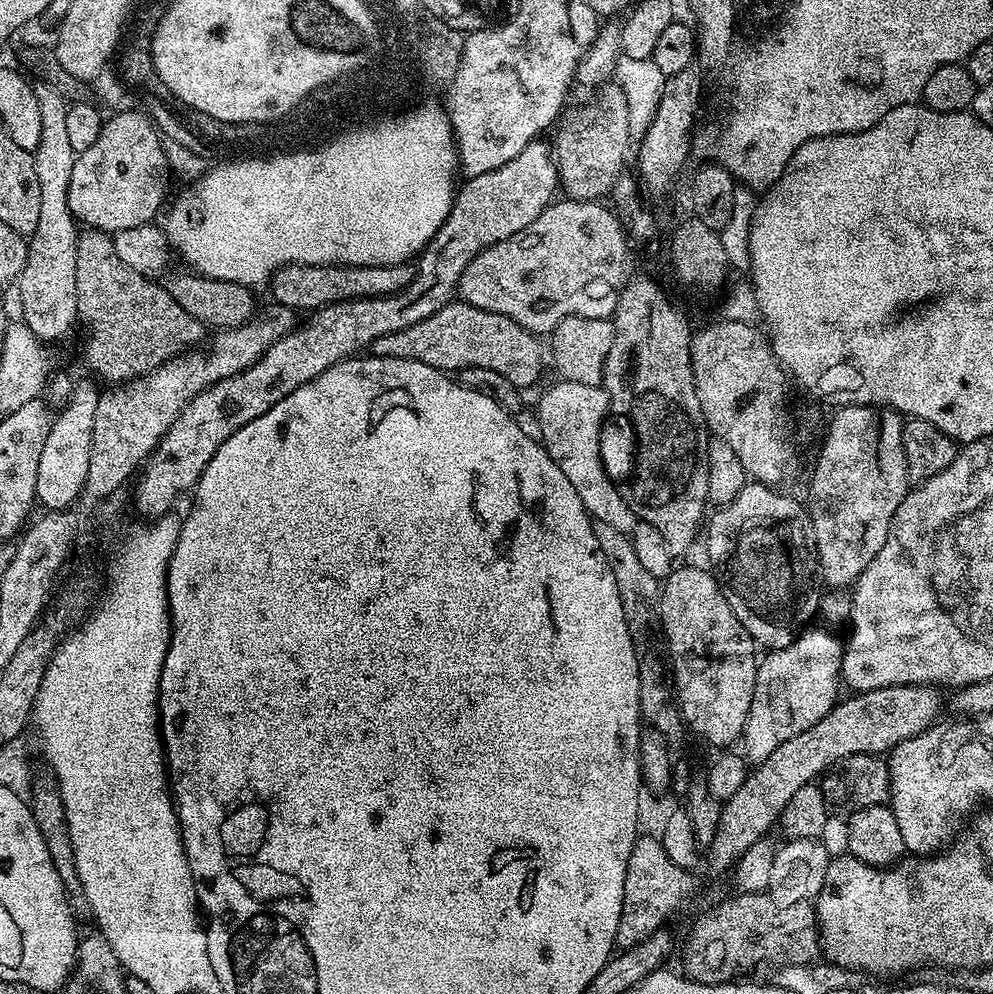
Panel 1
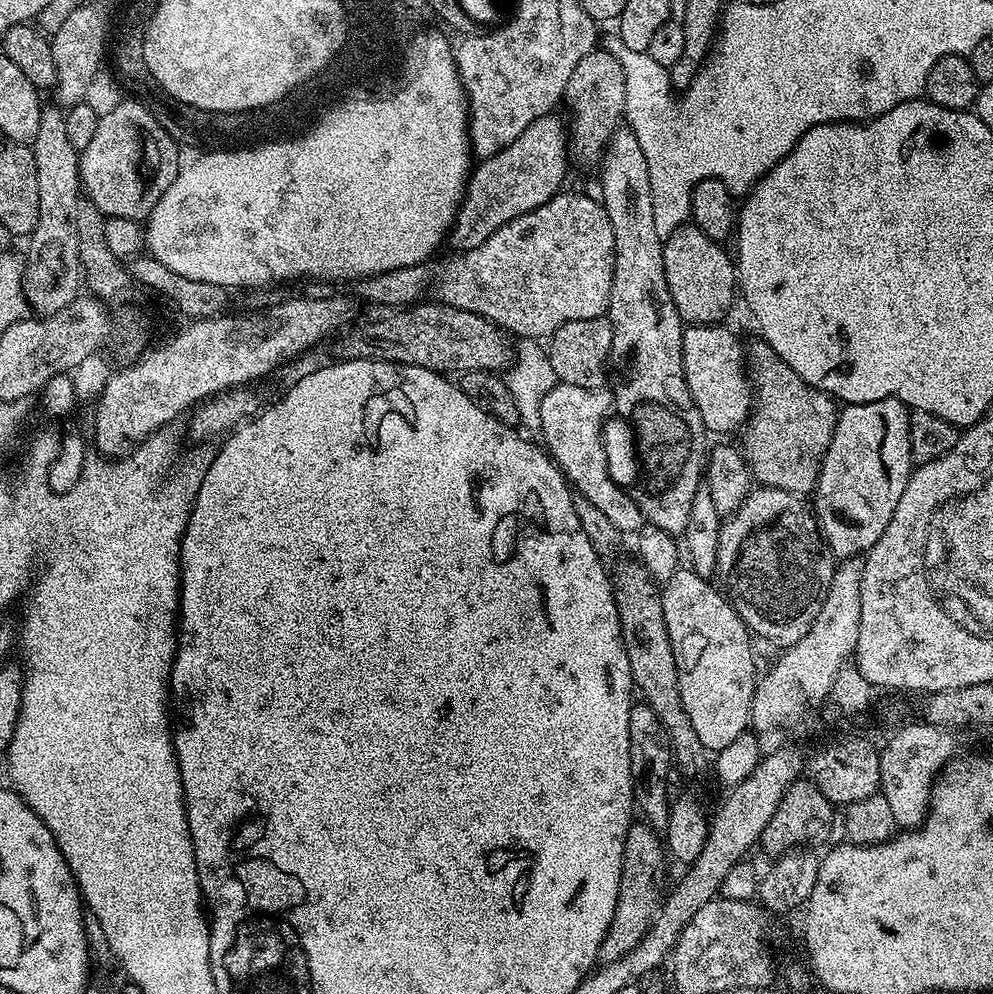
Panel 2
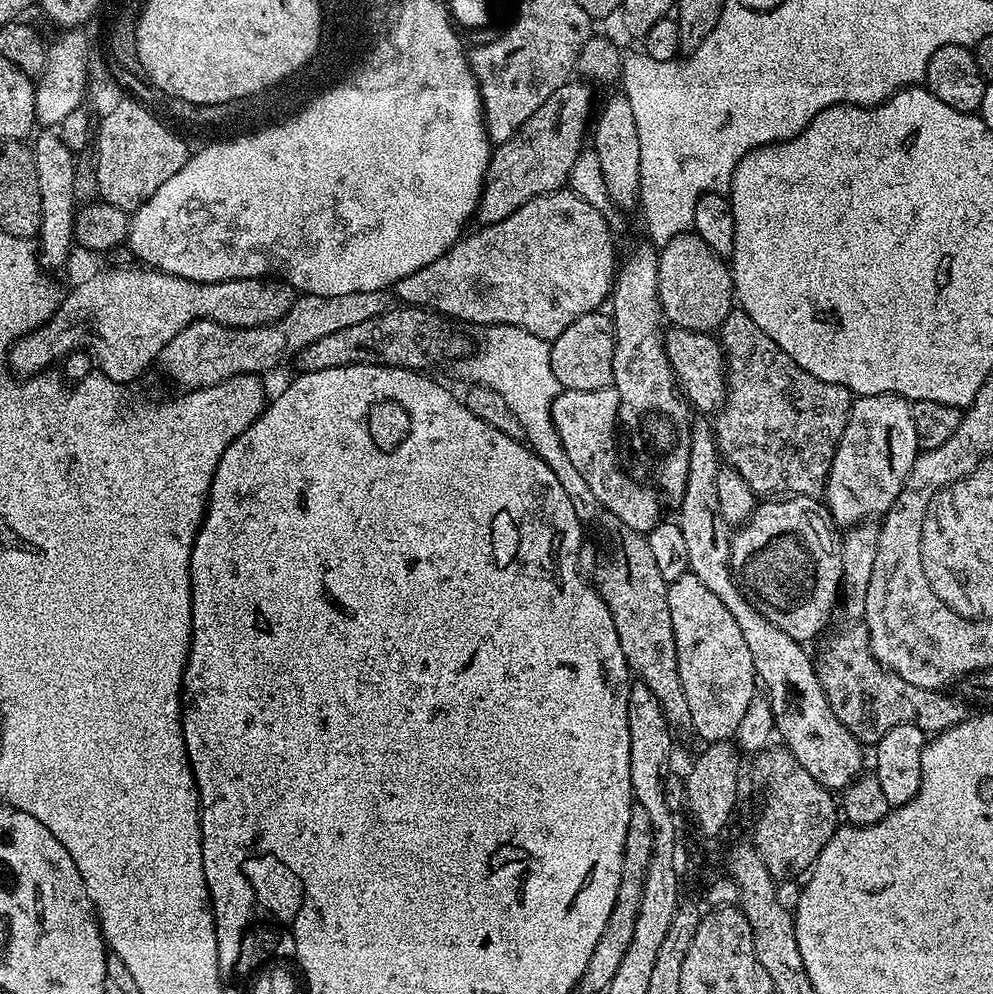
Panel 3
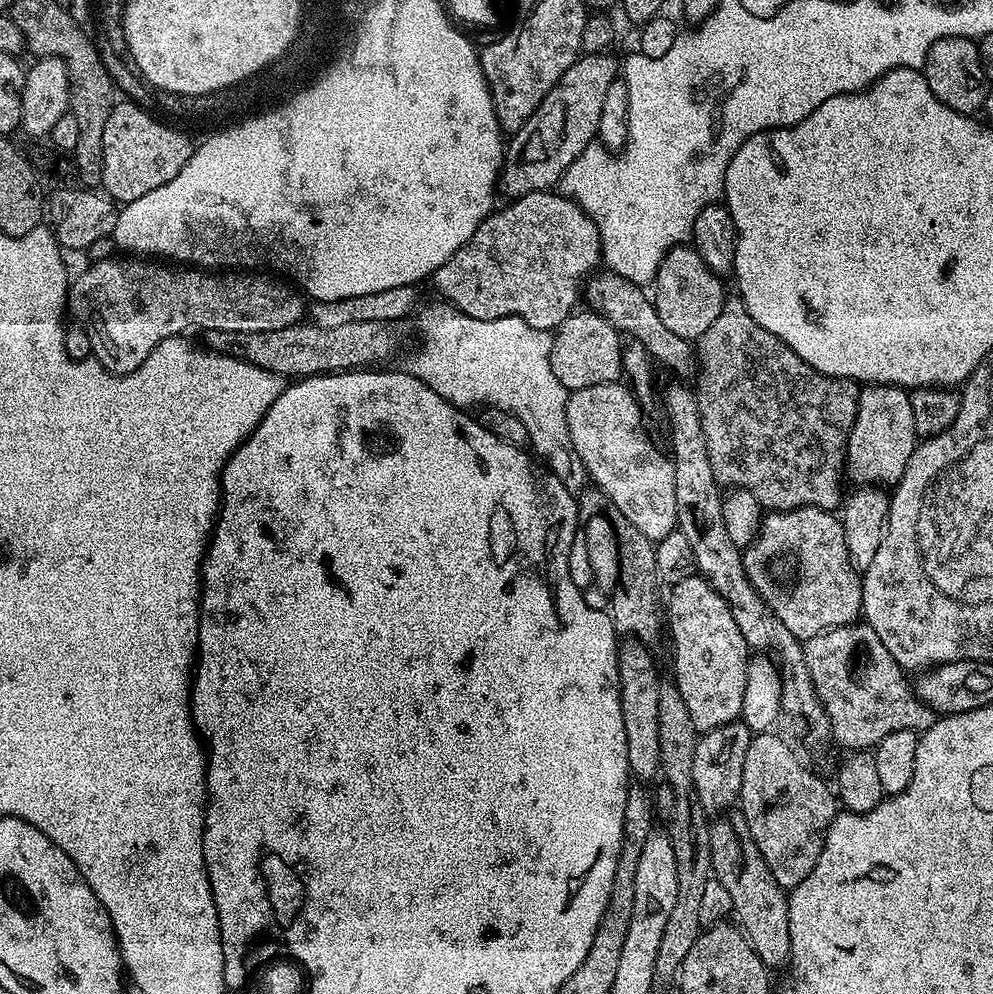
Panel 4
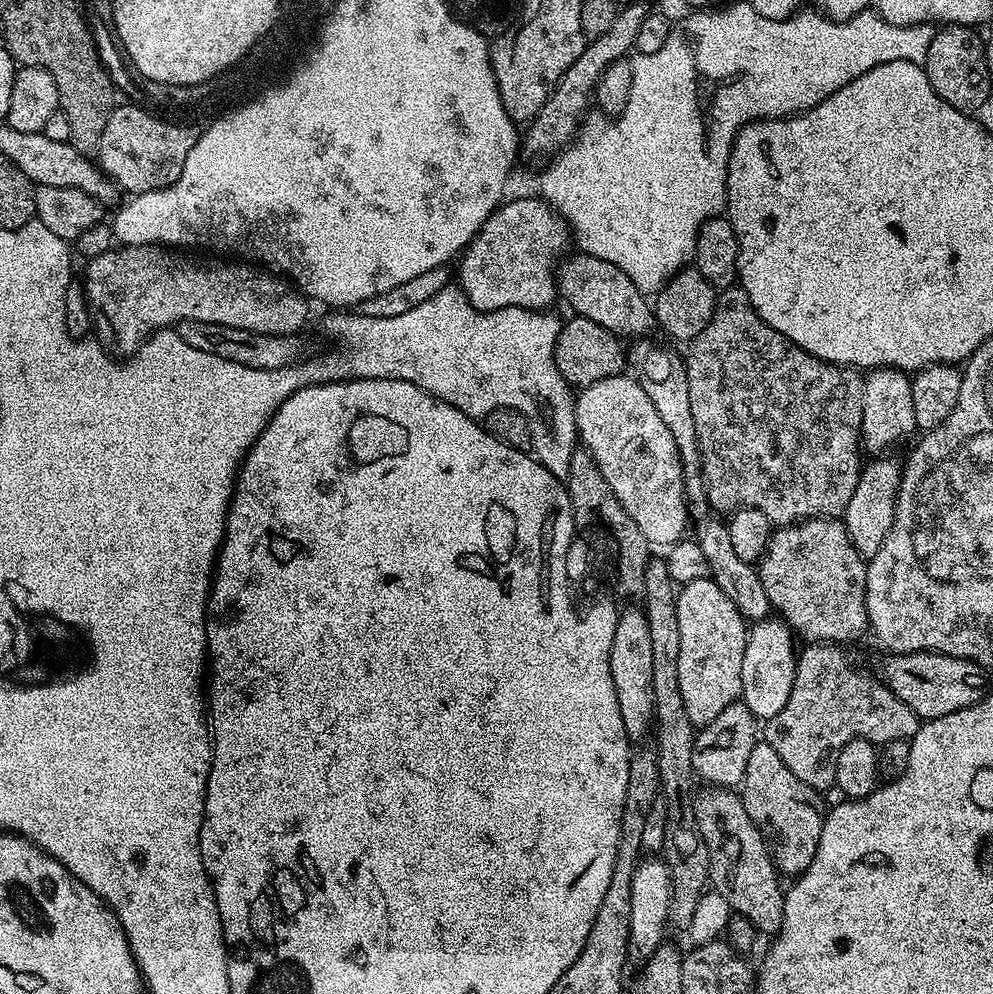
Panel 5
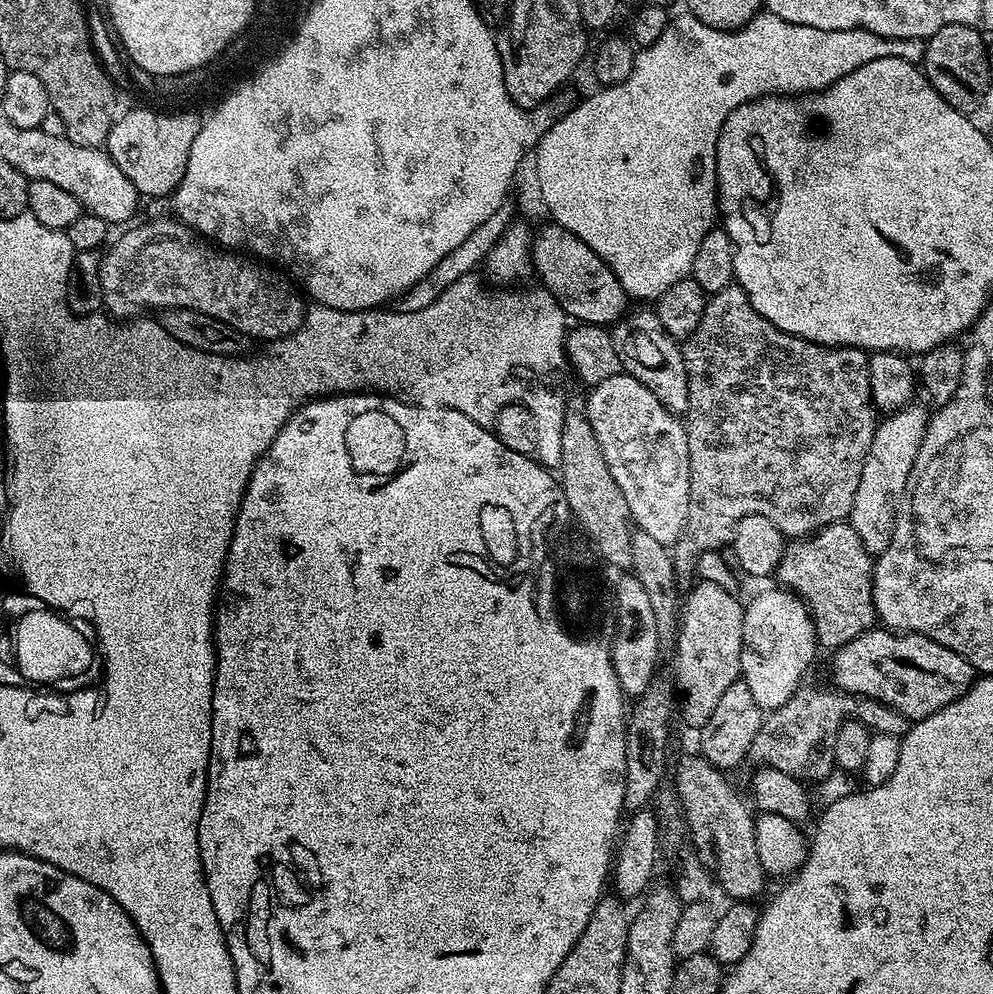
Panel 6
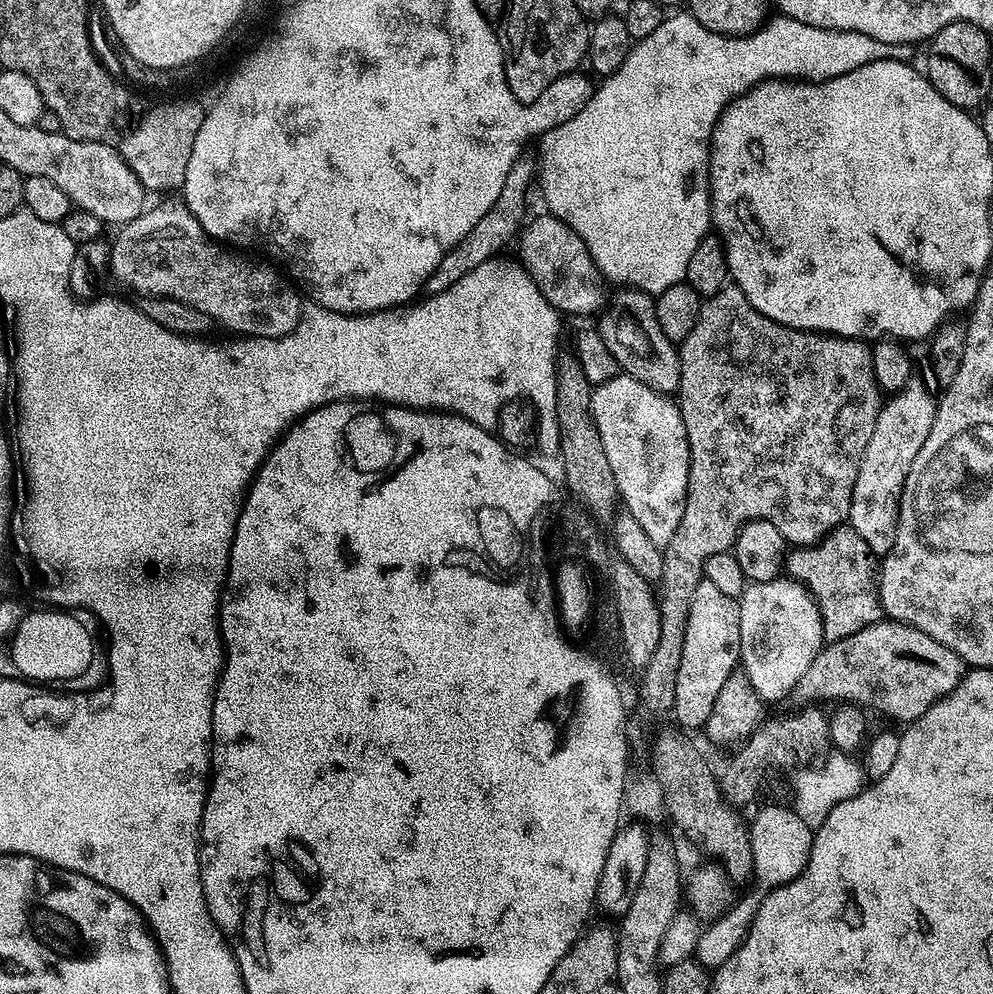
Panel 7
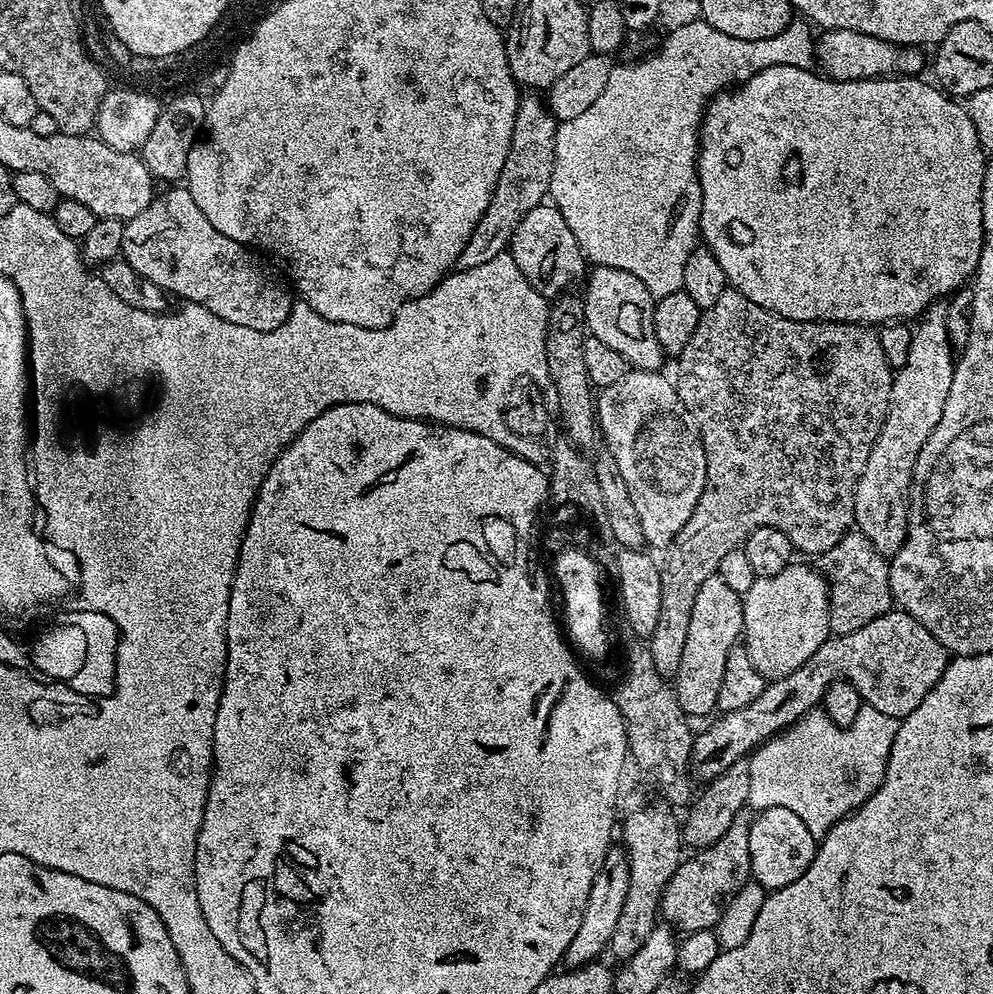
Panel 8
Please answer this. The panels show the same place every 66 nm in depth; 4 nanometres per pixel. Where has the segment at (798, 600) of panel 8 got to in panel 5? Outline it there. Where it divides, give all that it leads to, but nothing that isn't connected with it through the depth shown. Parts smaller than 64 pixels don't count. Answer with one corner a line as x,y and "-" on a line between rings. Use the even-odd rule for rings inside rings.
783,619
758,620
749,627
746,654
742,654
740,700
748,707
750,714
756,716
757,721
767,722
774,718
774,714
778,714
778,710
782,710
782,706
786,706
796,677
797,655
798,644
794,633

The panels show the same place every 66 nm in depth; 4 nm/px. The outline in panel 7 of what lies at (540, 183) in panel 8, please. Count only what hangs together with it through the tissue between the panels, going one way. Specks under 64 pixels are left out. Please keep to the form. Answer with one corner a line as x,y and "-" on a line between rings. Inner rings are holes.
521,158
514,162
510,174
506,174
506,182
502,185
502,194
498,194
498,202
494,202
494,206
490,210
486,210
486,215
479,220
478,226
474,226
474,230
470,230
468,237
462,242
458,242
458,246
454,246
454,250
444,256
436,273
428,279
426,288
429,293
435,294
454,286
454,282
458,282
458,278
470,274
470,270
482,266
482,262
497,259
503,253
500,251
511,240
513,243
517,239
518,233
523,229
526,217
529,215
528,191
531,190
532,184
534,188
537,176
537,165
532,165
527,158

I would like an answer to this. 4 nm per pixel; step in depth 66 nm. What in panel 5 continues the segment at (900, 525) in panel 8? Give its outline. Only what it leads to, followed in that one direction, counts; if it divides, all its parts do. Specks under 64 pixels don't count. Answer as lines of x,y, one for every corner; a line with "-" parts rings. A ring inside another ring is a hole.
884,454
863,465
860,469
858,486
854,486
854,495
846,506
842,517
844,529
850,534
850,542
858,550
858,554
871,558
878,554
886,534
891,530
896,513
896,499
900,489
902,464
898,459
891,460
891,455

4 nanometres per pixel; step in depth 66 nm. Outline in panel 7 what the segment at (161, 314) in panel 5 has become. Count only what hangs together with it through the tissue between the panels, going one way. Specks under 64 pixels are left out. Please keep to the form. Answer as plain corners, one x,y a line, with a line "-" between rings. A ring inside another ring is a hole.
183,199
161,200
164,200
161,204
156,204
153,208
151,205
141,212
138,218
134,218
117,231
120,233
112,242
111,275
116,275
120,280
128,280
129,286
138,294
165,296
194,306
217,325
229,328
232,331
229,333
232,334
276,338
290,334
294,326
298,326
302,307
301,293
275,267
267,268
256,260
247,260
244,257
247,255
213,240
206,234
206,230
202,230
198,218
194,218

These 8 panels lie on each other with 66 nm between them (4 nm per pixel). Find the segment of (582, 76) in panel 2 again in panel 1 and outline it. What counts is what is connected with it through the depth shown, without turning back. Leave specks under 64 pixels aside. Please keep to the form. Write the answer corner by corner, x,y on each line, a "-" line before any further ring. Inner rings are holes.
605,82
589,96
592,97
585,104
569,107
558,120
560,129
554,143
556,175
563,195
569,200
599,201
607,197
613,182
625,169
624,158
630,154
628,143
634,140
626,96
619,84

